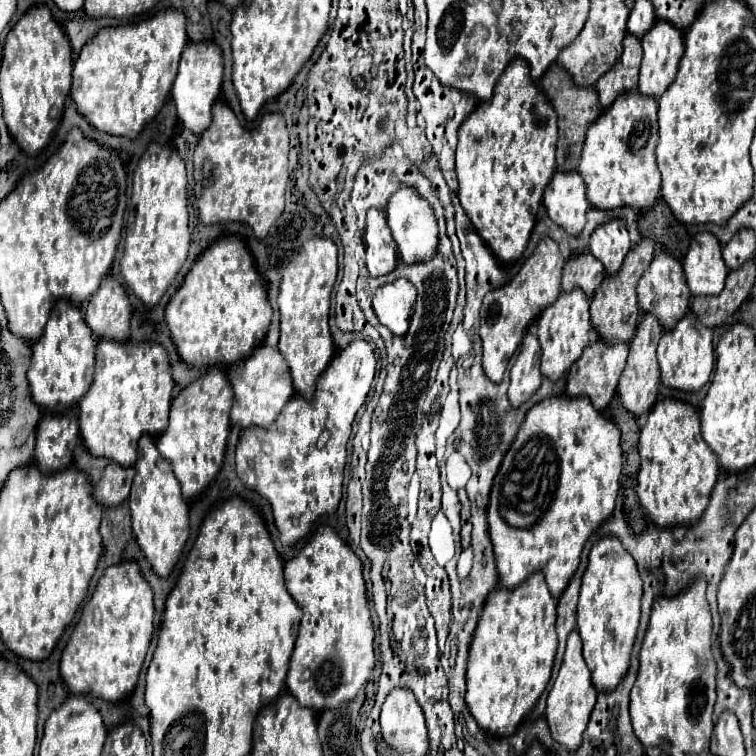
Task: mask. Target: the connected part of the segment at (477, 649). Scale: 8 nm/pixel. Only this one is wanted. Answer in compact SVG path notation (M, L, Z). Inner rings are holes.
M532 573L512 591L496 587L484 603L482 617L474 631L472 645L468 649L466 703L476 723L482 729L486 729L490 735L496 735L496 737L512 735L518 723L522 721L522 717L536 705L538 697L544 693L550 681L552 663L558 647L558 639L554 633L554 623L556 623L554 605L556 605L556 597L550 593L542 573Z

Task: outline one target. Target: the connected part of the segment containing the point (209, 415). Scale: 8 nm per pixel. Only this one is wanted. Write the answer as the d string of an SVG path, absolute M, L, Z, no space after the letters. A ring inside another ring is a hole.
M218 367L208 369L208 373L184 387L172 401L170 423L158 435L156 449L162 457L166 457L166 461L172 463L174 475L178 477L182 485L182 495L186 499L196 497L222 467L230 429L230 401L230 383Z

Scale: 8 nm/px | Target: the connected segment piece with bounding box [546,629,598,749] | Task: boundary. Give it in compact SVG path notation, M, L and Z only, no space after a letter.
M574 629L568 635L566 653L564 653L558 677L556 677L550 693L548 693L548 701L546 701L548 703L546 721L548 721L548 727L552 731L552 737L558 743L562 743L568 749L576 749L582 743L582 733L584 733L584 729L590 721L590 713L596 705L596 695L598 695L598 691L594 689L590 669L586 669L586 663L582 659L582 641L580 641L578 631Z

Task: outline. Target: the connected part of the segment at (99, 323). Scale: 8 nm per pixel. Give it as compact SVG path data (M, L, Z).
M106 275L100 281L98 291L86 303L86 323L98 337L110 337L116 341L128 339L130 331L130 299L118 279Z

